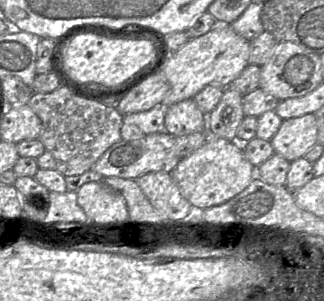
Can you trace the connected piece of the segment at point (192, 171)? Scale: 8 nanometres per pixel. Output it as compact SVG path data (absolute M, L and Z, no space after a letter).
M210 136L192 154L179 161L170 172L182 195L196 209L220 205L242 192L256 175L257 167L245 157L237 141Z

